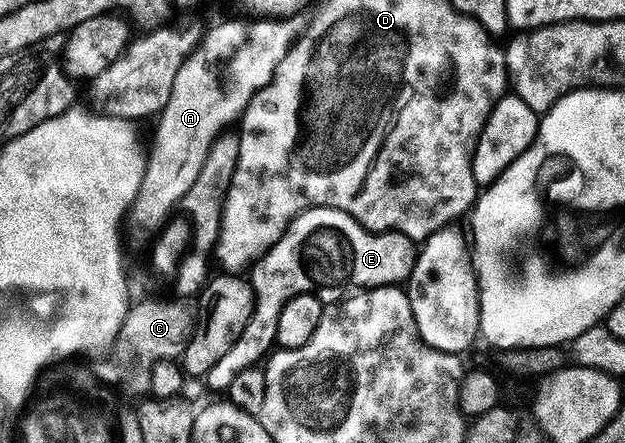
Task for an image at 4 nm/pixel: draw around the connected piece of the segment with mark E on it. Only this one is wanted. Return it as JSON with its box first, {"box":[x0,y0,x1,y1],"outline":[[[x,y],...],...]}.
{"box":[204,205,415,390],"outline":[[[316,205],[299,213],[298,218],[291,221],[278,242],[261,259],[255,261],[249,270],[251,273],[248,273],[248,280],[250,286],[254,288],[254,310],[248,319],[248,327],[244,327],[244,331],[240,331],[240,339],[236,339],[236,343],[232,343],[232,347],[228,347],[226,354],[209,369],[205,375],[204,384],[210,389],[229,390],[232,379],[236,379],[236,375],[240,375],[240,371],[258,365],[275,348],[274,332],[276,323],[280,319],[280,311],[284,311],[284,307],[292,298],[301,293],[314,293],[318,291],[318,288],[334,289],[337,287],[342,273],[334,266],[334,261],[336,264],[342,265],[343,271],[350,276],[351,283],[358,285],[354,287],[367,290],[379,289],[382,285],[401,286],[409,278],[415,256],[415,242],[403,233],[393,231],[371,233],[356,219],[352,219],[352,215],[339,209]]]}

